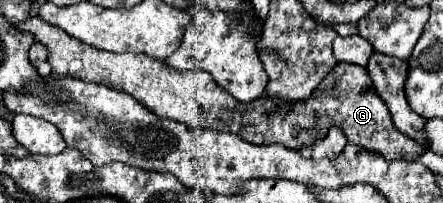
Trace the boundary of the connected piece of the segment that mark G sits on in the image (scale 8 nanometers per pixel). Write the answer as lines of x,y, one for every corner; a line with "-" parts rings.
30,16
16,26
20,32
30,32
36,42
48,50
48,62
52,66
52,76
72,76
86,82
96,82
110,86
114,90
126,92
146,106
158,118
168,118
182,122
190,128
210,128
238,134
242,140
252,144
282,144
286,148
298,150
302,144
312,144
314,140
326,136
330,126
342,128
348,142
360,144
362,148
382,152
388,160
406,158
414,160
420,156
424,146
400,134
390,118
386,104
376,96
366,70
356,64
338,62
328,76
328,94
320,98
300,100
296,104
286,104
278,98
258,98
252,102
238,102
226,90
222,90
210,74
202,70
178,72
168,68
164,62
150,58
146,54
116,54
88,46
62,28
46,24
40,16

